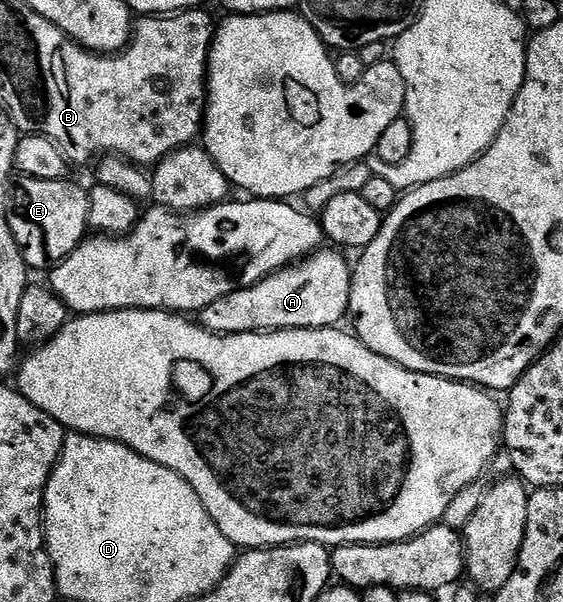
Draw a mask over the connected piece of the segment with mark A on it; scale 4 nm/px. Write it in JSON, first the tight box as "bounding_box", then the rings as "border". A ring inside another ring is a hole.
{"bounding_box":[199,249,353,335],"border":[[[321,249],[299,263],[283,267],[274,272],[253,287],[241,287],[239,291],[230,293],[226,297],[218,297],[214,305],[206,305],[206,309],[199,312],[199,322],[207,331],[215,335],[241,335],[251,331],[286,331],[294,327],[336,327],[343,315],[349,314],[350,289],[352,288],[353,268],[343,259],[341,252],[336,249]]]}

